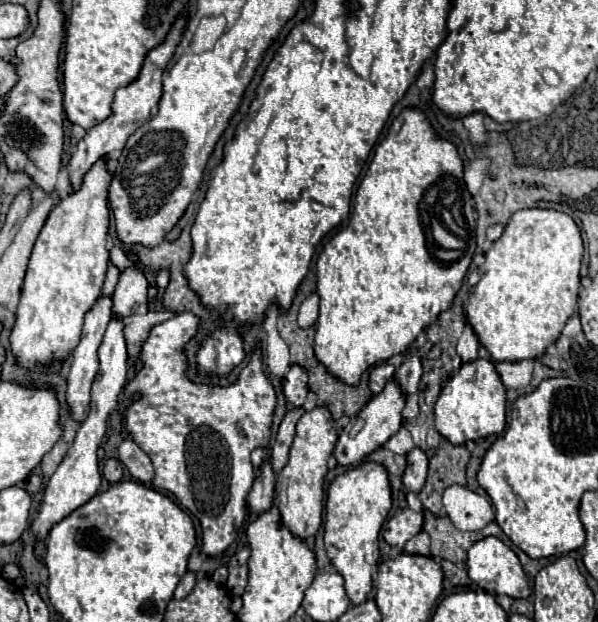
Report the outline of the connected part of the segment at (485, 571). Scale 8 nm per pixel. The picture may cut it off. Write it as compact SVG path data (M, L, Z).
M486 537L486 539L480 539L478 543L474 543L468 551L468 561L466 561L466 569L468 569L468 577L478 583L484 591L488 593L494 593L494 595L510 595L514 599L518 597L528 597L530 595L530 583L528 583L528 577L516 557L516 553L504 545L500 539L496 537Z

